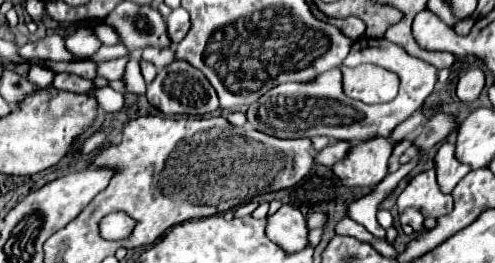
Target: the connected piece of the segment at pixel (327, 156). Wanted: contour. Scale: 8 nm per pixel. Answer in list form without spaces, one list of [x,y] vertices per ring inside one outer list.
[[[331,139],[329,145],[327,145],[323,151],[319,151],[319,153],[315,155],[315,163],[321,163],[321,165],[335,165],[335,163],[343,161],[349,151],[351,151],[351,143],[343,143],[343,141]]]

